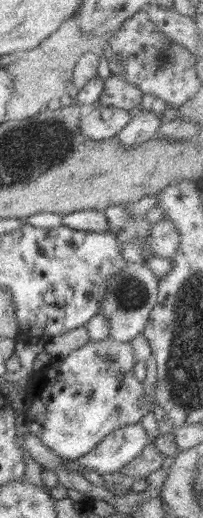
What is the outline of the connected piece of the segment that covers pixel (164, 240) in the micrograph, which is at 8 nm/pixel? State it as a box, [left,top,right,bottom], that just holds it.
[146,218,180,260]

